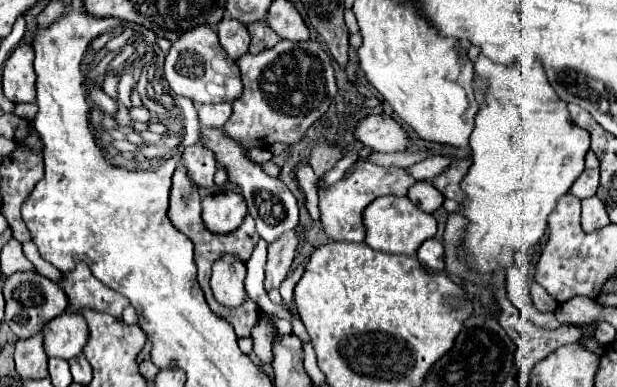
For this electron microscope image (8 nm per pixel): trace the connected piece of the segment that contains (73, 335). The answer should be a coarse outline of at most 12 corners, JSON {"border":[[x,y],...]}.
{"border":[[62,313],[44,327],[48,357],[72,359],[88,341],[82,315]]}

